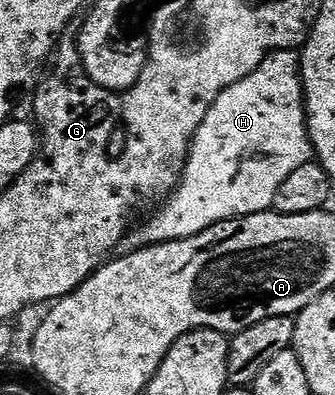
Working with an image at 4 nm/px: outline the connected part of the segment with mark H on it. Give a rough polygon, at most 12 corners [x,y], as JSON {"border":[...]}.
{"border":[[301,55],[211,104],[181,183],[114,257],[272,211],[314,161]]}

